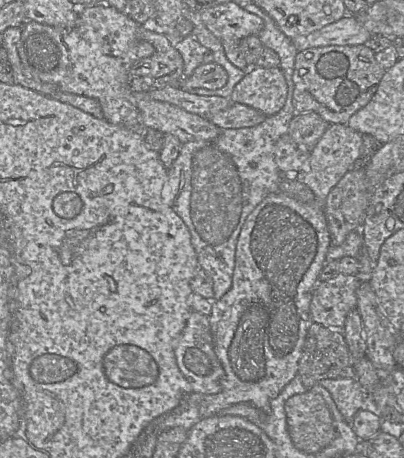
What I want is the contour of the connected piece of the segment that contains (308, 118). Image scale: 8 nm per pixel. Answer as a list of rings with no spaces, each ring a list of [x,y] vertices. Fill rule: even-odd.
[[[314,112],[295,114],[288,135],[300,148],[311,152],[330,124]]]

